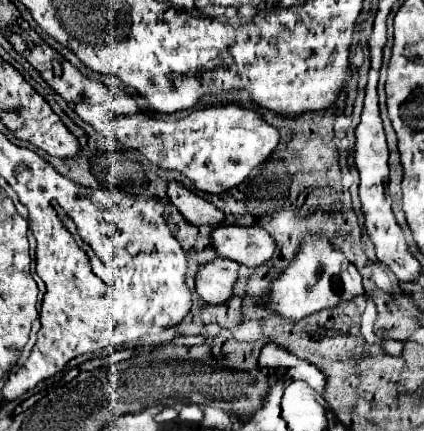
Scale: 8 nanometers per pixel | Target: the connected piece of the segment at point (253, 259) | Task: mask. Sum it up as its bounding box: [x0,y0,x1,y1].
[213,226,277,268]

